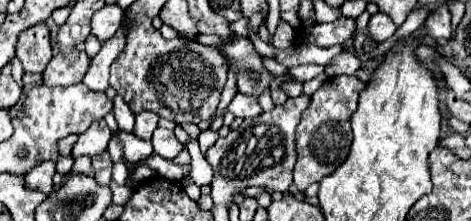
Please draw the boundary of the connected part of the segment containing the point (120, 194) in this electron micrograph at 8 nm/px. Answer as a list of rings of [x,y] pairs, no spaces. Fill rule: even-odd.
[[[114,181],[110,182],[110,189],[112,190],[112,203],[117,205],[125,204],[133,194],[133,190],[124,186],[117,185]]]

